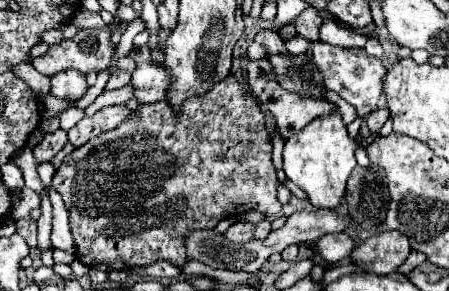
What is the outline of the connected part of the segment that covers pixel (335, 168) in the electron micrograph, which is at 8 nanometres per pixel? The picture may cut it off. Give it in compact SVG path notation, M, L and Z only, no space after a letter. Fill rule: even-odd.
M334 112L330 116L316 118L306 128L302 128L296 136L286 140L284 172L288 180L292 180L296 186L300 186L306 192L308 202L314 208L336 210L344 198L346 180L352 168L356 166L356 158L354 158L356 148L358 144L354 142L354 138L348 136L340 112Z

